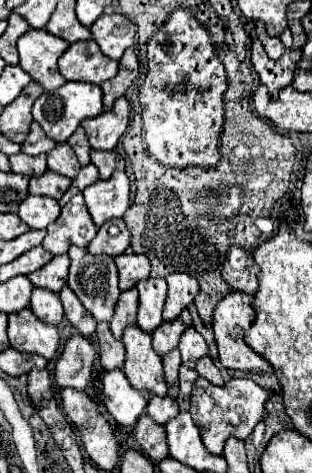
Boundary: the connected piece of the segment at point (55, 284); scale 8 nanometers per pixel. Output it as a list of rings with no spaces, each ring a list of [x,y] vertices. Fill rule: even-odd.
[[[58,255],[50,261],[50,265],[44,265],[42,269],[34,271],[28,275],[34,287],[50,289],[54,293],[60,293],[60,289],[68,281],[68,269],[70,269],[70,259],[68,255]]]

